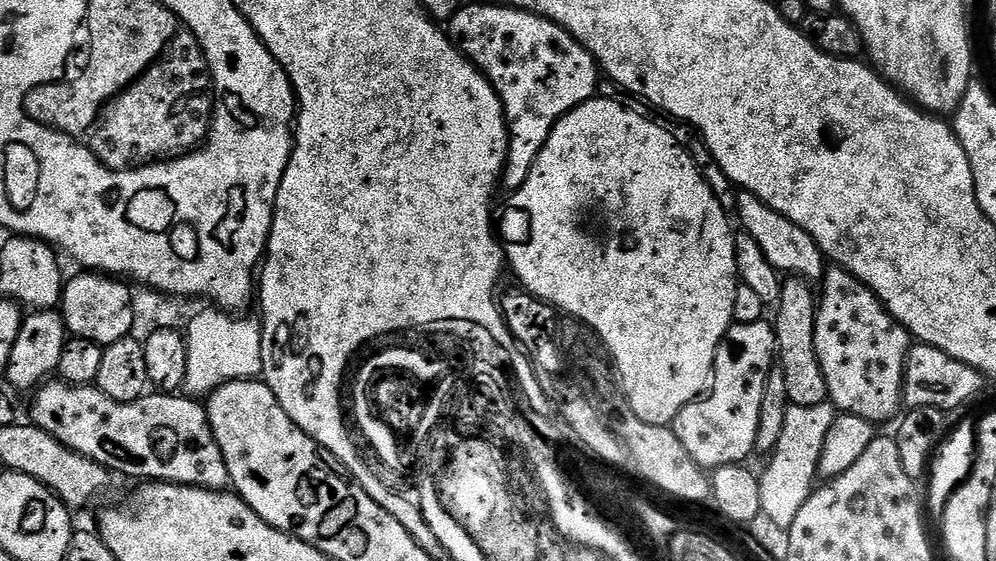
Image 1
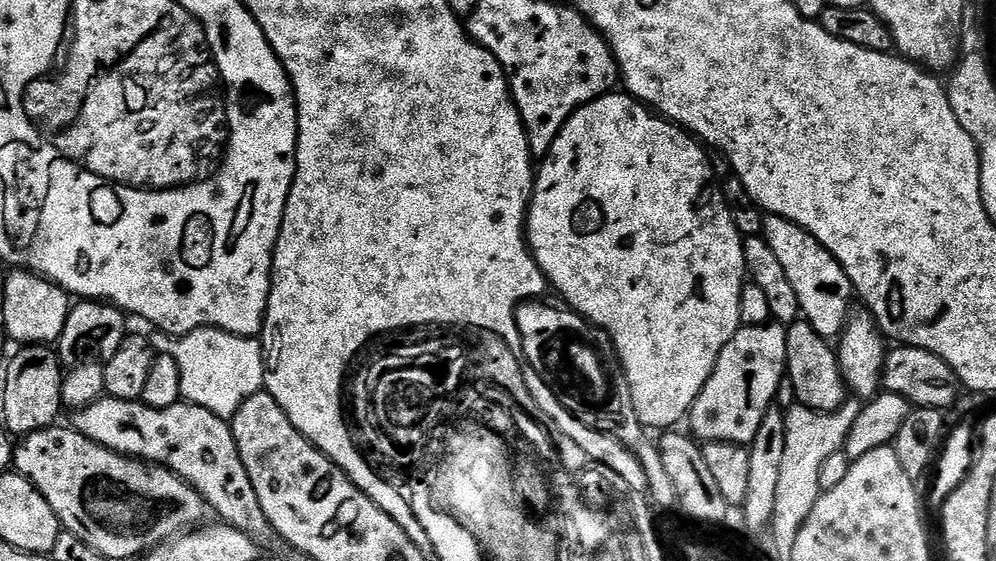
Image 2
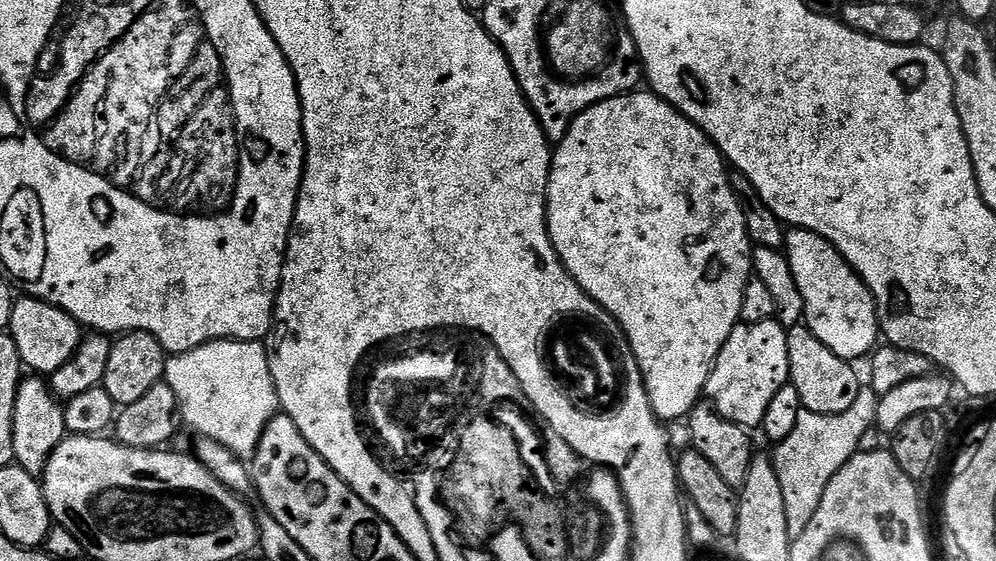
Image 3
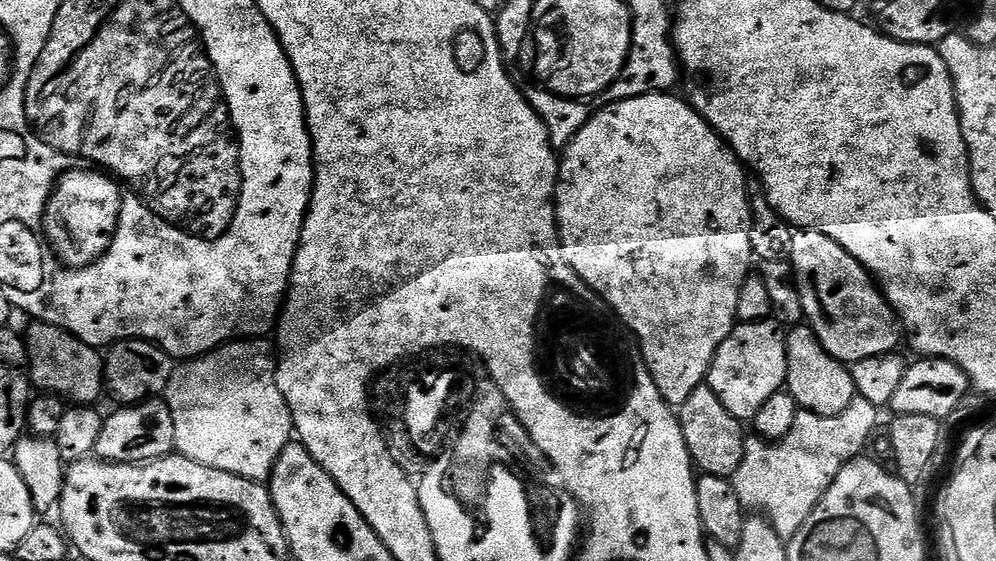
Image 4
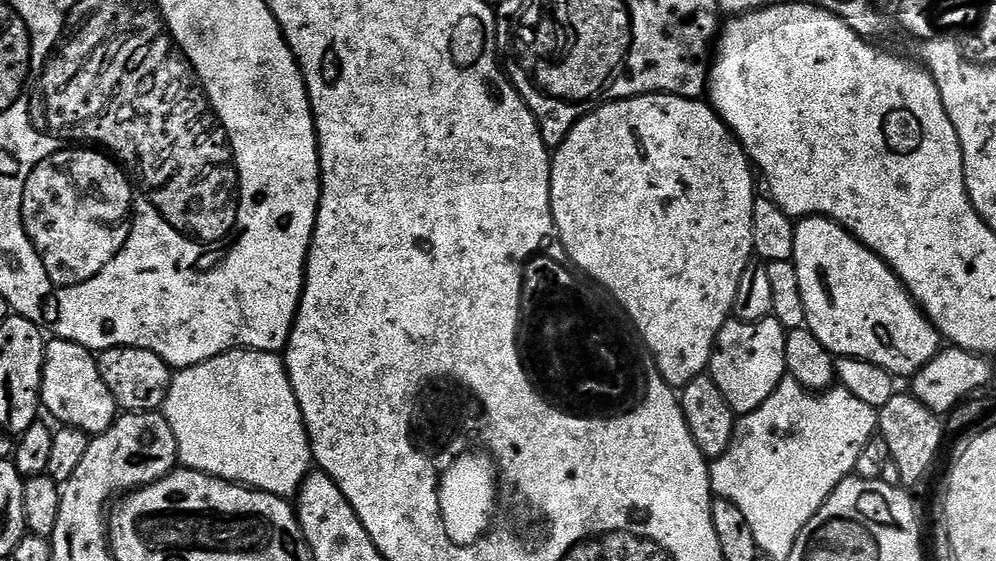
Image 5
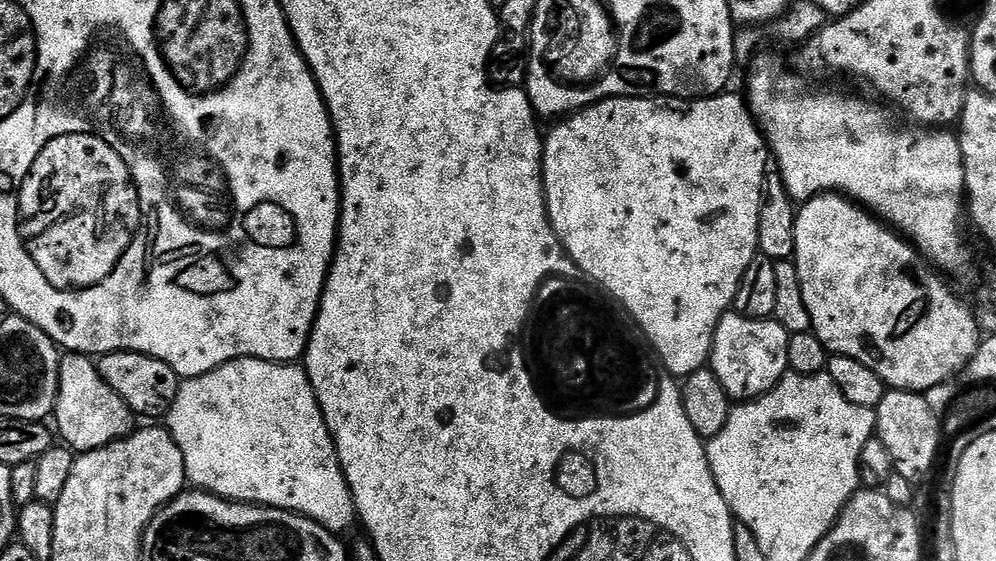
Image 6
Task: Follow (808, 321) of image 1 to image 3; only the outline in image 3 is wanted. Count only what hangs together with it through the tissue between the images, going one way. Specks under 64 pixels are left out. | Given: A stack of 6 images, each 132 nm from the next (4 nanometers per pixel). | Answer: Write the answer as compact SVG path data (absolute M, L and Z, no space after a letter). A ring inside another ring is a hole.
M803 323L788 329L788 357L790 388L796 391L803 411L837 416L854 406L854 398L858 398L862 387L859 374L852 369L855 367L838 358L838 354L834 354L834 350L830 350L830 346L822 343Z

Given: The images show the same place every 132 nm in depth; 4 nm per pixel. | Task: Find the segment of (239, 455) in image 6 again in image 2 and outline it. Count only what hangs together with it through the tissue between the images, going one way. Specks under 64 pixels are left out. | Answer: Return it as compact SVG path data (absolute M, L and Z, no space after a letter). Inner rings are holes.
M199 328L185 336L177 336L166 348L167 355L174 358L178 364L178 374L182 378L180 395L189 404L197 404L210 410L215 416L230 418L254 394L264 388L264 370L266 357L259 339L251 336L235 336L224 332L220 328Z

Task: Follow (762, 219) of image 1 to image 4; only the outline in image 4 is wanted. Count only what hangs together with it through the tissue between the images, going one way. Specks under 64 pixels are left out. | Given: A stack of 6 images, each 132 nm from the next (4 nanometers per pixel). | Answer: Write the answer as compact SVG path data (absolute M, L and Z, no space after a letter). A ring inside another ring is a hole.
M815 230L794 231L790 263L802 294L804 319L834 358L851 366L862 358L874 358L901 347L902 325L880 285L834 238Z

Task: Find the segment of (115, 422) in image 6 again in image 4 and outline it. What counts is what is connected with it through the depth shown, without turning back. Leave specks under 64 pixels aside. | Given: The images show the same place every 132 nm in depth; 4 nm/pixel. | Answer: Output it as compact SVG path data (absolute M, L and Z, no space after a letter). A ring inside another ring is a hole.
M32 322L29 325L28 336L26 335L28 349L26 368L30 373L31 387L44 394L67 398L80 406L95 405L96 399L100 395L103 397L106 392L101 353L89 344L83 344L72 332L59 328L57 324Z

